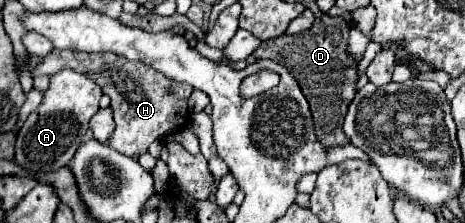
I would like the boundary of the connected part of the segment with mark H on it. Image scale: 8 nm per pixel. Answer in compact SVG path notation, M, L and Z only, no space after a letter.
M52 50L44 58L38 58L34 54L28 54L26 60L16 58L18 74L22 70L28 70L28 72L32 72L32 76L40 76L40 74L52 76L52 74L56 74L62 68L70 68L74 72L86 74L88 78L92 78L102 88L104 94L110 96L110 100L112 100L110 108L114 112L114 122L116 122L116 132L110 138L110 146L114 150L126 154L126 156L140 156L140 154L144 154L148 150L148 146L156 138L162 138L168 130L176 130L176 128L182 128L186 124L186 100L192 94L192 86L176 84L170 78L166 78L162 72L158 72L158 70L154 70L154 68L142 64L142 62L132 62L132 60L126 60L124 56L110 54L110 52L108 54L86 54L86 52L74 52L74 50Z

